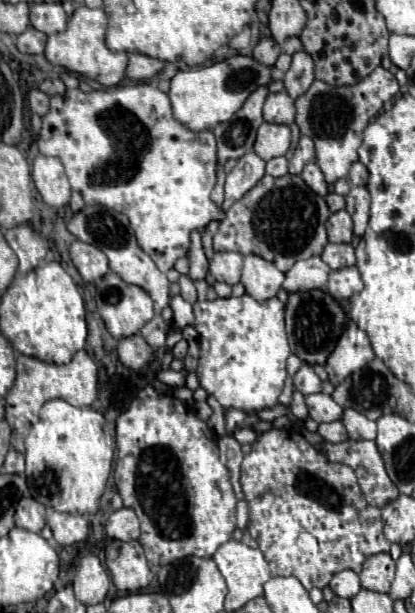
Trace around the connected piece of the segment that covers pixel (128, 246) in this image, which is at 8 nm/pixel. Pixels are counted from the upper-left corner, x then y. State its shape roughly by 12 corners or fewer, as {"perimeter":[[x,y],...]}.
{"perimeter":[[85,205],[67,221],[99,247],[125,283],[143,287],[155,313],[169,305],[169,281],[137,245],[127,217]]}

